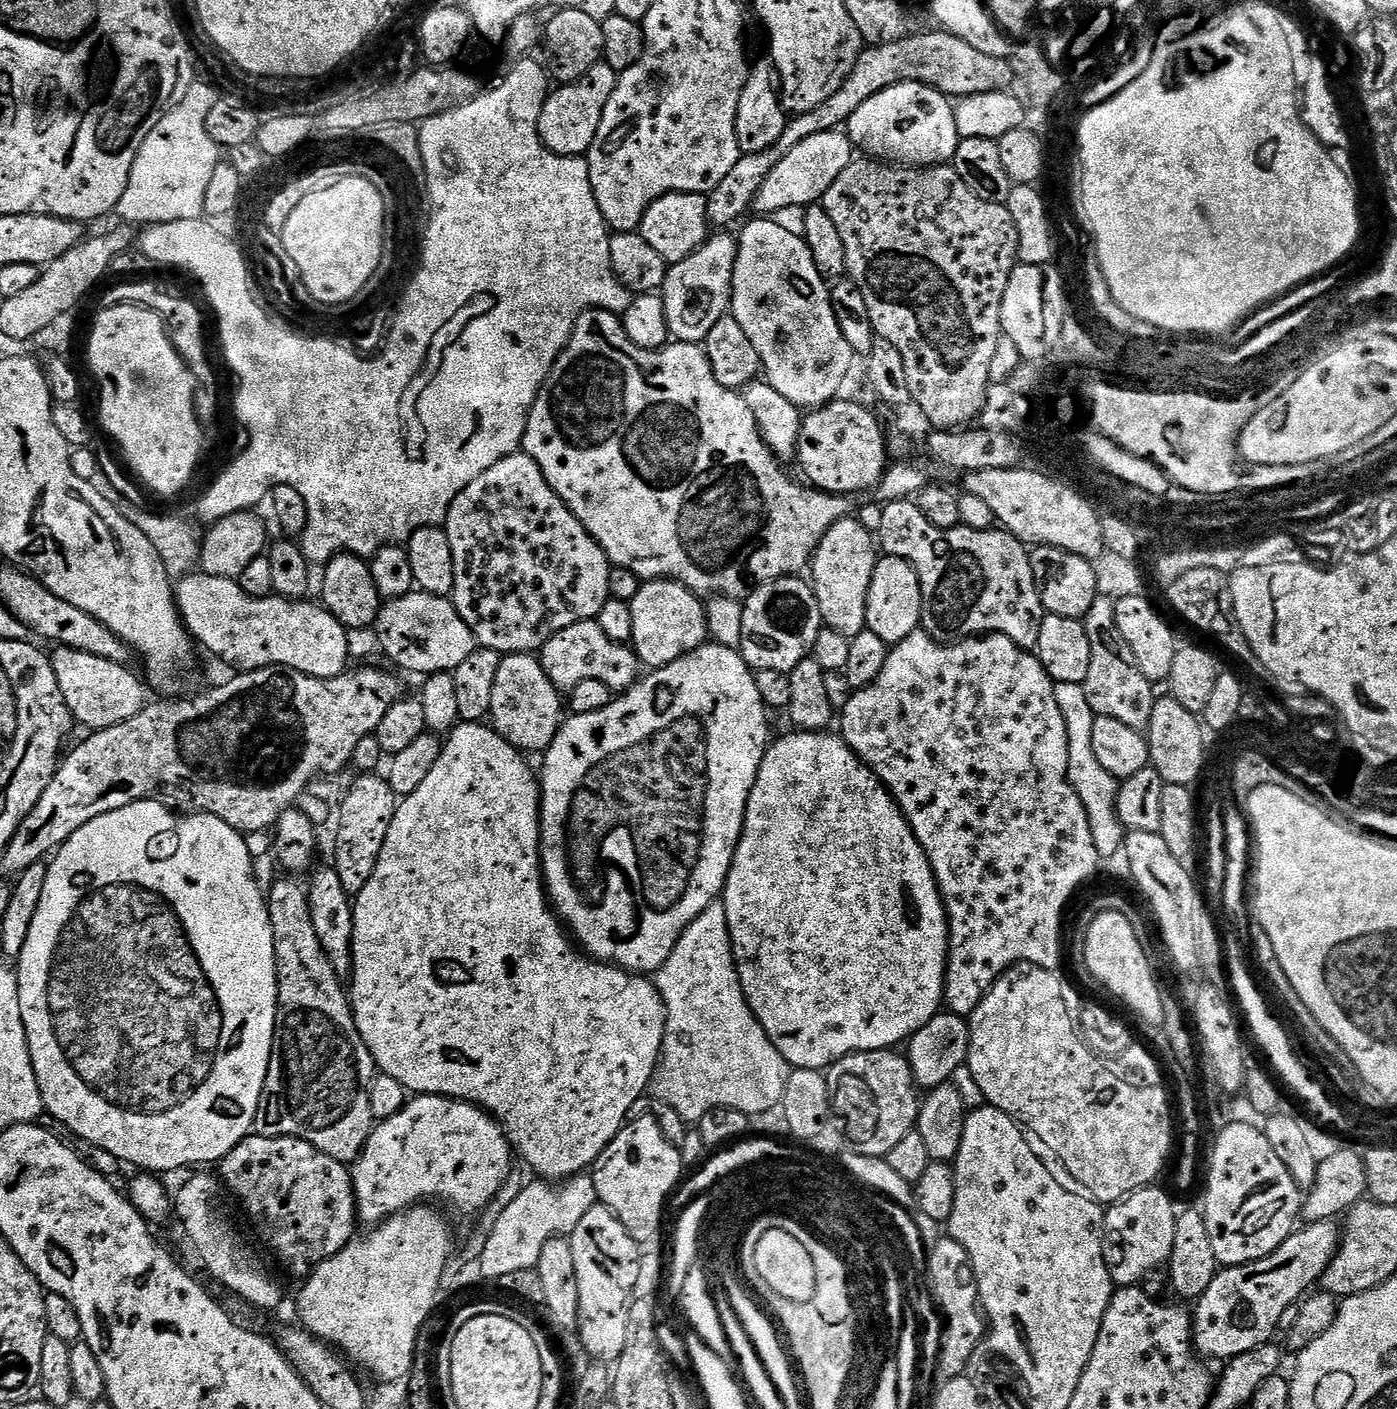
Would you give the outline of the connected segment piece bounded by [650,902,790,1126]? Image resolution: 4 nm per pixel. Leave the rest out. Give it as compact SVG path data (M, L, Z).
M723 903L706 906L706 910L686 926L668 961L654 973L654 983L664 999L668 1021L662 1059L650 1085L651 1095L672 1106L688 1126L699 1125L701 1118L715 1108L742 1110L749 1117L773 1111L784 1096L790 1066L774 1042L770 1042L746 1002Z

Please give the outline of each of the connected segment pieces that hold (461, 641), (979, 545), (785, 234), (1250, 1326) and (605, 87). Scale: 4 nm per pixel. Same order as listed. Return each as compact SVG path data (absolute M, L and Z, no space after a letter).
M419 590L381 603L374 629L383 654L385 652L398 667L417 672L420 678L433 676L435 672L455 672L478 647L470 626L462 622L449 597Z
M911 499L887 501L882 507L882 526L878 533L878 548L883 555L902 558L914 566L922 590L923 631L939 640L951 644L995 634L1010 638L1019 648L1035 649L1038 630L1045 618L1045 610L1034 582L1034 570L1030 566L1030 552L1014 535L1000 526L986 530L974 530L957 526L939 529L927 521L926 515Z
M772 218L756 219L760 220L749 219L749 224L738 232L730 314L738 326L746 330L746 338L754 342L754 350L758 350L760 355L766 383L774 386L774 390L778 390L778 394L782 394L782 398L790 401L795 408L821 408L841 395L840 387L852 368L852 347L846 338L842 338L842 330L834 314L829 281L818 270L804 237L784 230Z
M1330 1220L1313 1224L1305 1223L1297 1227L1292 1235L1286 1238L1286 1242L1282 1242L1282 1246L1278 1246L1278 1250L1274 1250L1266 1258L1249 1264L1221 1267L1217 1271L1214 1282L1210 1282L1210 1287L1206 1289L1206 1294L1202 1294L1194 1304L1192 1343L1195 1351L1201 1357L1213 1356L1220 1362L1227 1362L1234 1359L1236 1355L1245 1354L1246 1351L1269 1343L1274 1337L1272 1335L1277 1335L1282 1314L1286 1314L1286 1310L1293 1307L1305 1293L1319 1285L1326 1266L1330 1266L1336 1249L1340 1247L1341 1235L1342 1228L1339 1223Z
M597 62L585 76L573 80L571 84L560 84L557 92L547 93L536 117L540 140L554 154L559 156L584 156L598 134L598 122L602 122L602 110L616 85L617 73L609 64Z

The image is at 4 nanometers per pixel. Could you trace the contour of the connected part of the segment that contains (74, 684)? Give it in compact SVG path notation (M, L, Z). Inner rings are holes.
M64 645L55 647L51 657L55 678L58 679L67 708L73 719L79 725L81 723L88 727L89 731L100 731L129 721L130 718L136 717L148 702L145 683L142 680L140 682L127 665L86 654L85 651L77 652Z

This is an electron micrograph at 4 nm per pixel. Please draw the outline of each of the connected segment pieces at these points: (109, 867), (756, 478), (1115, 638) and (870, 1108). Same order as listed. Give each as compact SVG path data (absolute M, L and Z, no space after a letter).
M143 800L143 801L142 801L142 802L134 802L134 803L133 803L133 804L131 804L131 805L130 805L130 806L122 806L122 810L114 810L114 811L113 811L113 812L111 812L111 813L110 813L110 814L102 814L102 818L94 818L94 822L86 822L86 826L82 826L82 830L78 830L78 831L77 831L77 832L75 832L75 833L74 833L74 835L73 835L73 836L72 836L72 837L70 837L70 838L69 838L69 840L67 840L67 842L66 842L66 843L64 843L64 844L63 844L63 846L61 846L61 847L60 847L60 849L59 849L59 850L58 850L58 851L57 851L57 852L56 852L56 853L55 853L55 855L53 855L53 856L52 856L52 857L51 857L51 860L50 860L50 863L49 863L49 864L48 864L48 873L47 873L47 874L46 874L46 886L45 886L45 887L44 887L44 889L43 889L43 890L42 890L42 902L38 902L38 910L37 910L37 911L36 911L36 913L35 913L35 914L34 914L34 922L32 922L32 923L31 923L31 924L30 924L30 934L29 934L29 935L28 935L28 937L27 937L27 938L26 938L26 946L24 946L24 947L23 947L23 948L22 948L22 950L21 950L21 951L20 951L20 954L19 954L19 957L18 957L18 963L20 963L20 965L18 965L18 966L17 966L17 965L15 965L15 968L14 968L14 971L15 971L15 974L16 974L16 981L17 981L17 982L18 982L18 1002L19 1002L19 1003L20 1003L20 1005L21 1005L21 1006L22 1006L22 1022L23 1022L23 1023L24 1023L24 1025L25 1025L25 1026L26 1026L26 1038L27 1038L27 1039L28 1039L28 1049L29 1049L29 1050L30 1050L30 1058L31 1058L31 1059L32 1059L32 1065L33 1065L33 1066L34 1066L34 1074L35 1074L35 1075L36 1075L36 1077L37 1077L37 1078L38 1078L38 1090L39 1090L39 1091L40 1091L40 1093L41 1093L41 1094L42 1094L42 1102L43 1102L43 1103L44 1103L44 1110L45 1110L45 1113L47 1113L47 1115L49 1115L49 1116L53 1116L53 1117L54 1117L54 1118L58 1118L58 1122L66 1122L66 1126L70 1126L70 1130L74 1130L74 1134L78 1134L78 1135L79 1135L79 1136L81 1136L81 1137L82 1137L82 1138L86 1138L86 1139L87 1139L87 1140L89 1140L89 1141L90 1141L90 1142L94 1142L94 1143L95 1143L95 1144L97 1144L97 1145L98 1145L98 1146L102 1146L102 1150L110 1150L110 1154L114 1154L114 1155L115 1155L115 1156L117 1156L117 1158L119 1158L119 1160L120 1160L120 1161L121 1161L121 1162L123 1162L123 1163L124 1163L124 1164L125 1164L125 1165L128 1165L128 1164L137 1164L137 1166L138 1166L138 1167L140 1167L140 1168L137 1168L137 1169L140 1169L140 1170L147 1170L147 1171L148 1171L148 1172L149 1172L149 1173L152 1173L152 1174L161 1174L161 1173L160 1173L160 1172L176 1172L176 1171L178 1171L178 1170L179 1170L179 1168L188 1168L188 1167L190 1167L190 1166L191 1166L191 1164L212 1164L212 1163L213 1163L213 1164L212 1164L212 1165L215 1165L215 1164L216 1164L216 1163L217 1163L217 1162L219 1162L219 1161L222 1161L222 1160L224 1160L224 1159L225 1159L225 1158L226 1158L226 1154L230 1154L230 1150L234 1150L234 1146L238 1146L238 1142L242 1142L242 1141L243 1141L243 1140L245 1140L245 1138L246 1138L246 1137L248 1137L248 1135L249 1135L249 1134L250 1134L250 1133L251 1133L251 1132L252 1132L252 1131L253 1131L253 1128L254 1128L254 1125L255 1125L255 1122L256 1122L256 1115L257 1115L257 1114L258 1114L258 1106L259 1106L259 1105L260 1105L260 1099L261 1099L261 1098L262 1098L262 1090L263 1090L263 1089L264 1089L264 1083L265 1083L265 1082L266 1082L266 1074L267 1074L267 1073L268 1073L268 1067L269 1067L269 1066L270 1066L270 1058L271 1058L271 1057L272 1057L272 1047L273 1047L273 1046L274 1046L274 1038L275 1038L275 1037L276 1037L276 1003L277 1003L277 1002L278 1002L278 982L277 982L277 981L276 981L276 955L275 955L275 954L274 954L274 930L273 930L273 929L272 929L272 927L271 927L271 926L270 926L270 914L269 914L269 913L268 913L268 901L267 901L267 899L266 899L266 896L265 896L265 893L264 893L264 892L263 892L263 891L262 891L262 888L261 888L261 892L260 892L260 884L259 884L259 882L258 882L258 881L256 881L256 872L255 872L255 870L254 870L254 869L252 869L252 852L251 852L251 850L250 850L250 849L248 849L248 844L247 844L247 842L246 842L246 841L244 841L244 840L247 840L247 839L245 839L245 837L244 837L244 836L243 836L243 835L241 835L241 833L238 833L238 832L235 832L235 830L234 830L234 829L232 829L232 827L231 827L231 826L230 826L230 825L228 825L228 824L227 824L227 823L226 823L226 822L222 822L222 818L218 818L218 817L217 817L217 816L208 816L208 815L206 815L206 814L205 814L205 812L197 812L197 813L195 813L195 814L177 814L177 813L175 813L175 812L173 812L173 811L172 811L172 809L171 809L171 808L167 808L167 807L166 807L166 806L162 806L162 805L161 805L161 804L159 804L159 803L158 803L158 802L154 802L154 801L153 801L153 800Z
M589 308L578 318L572 337L554 362L546 382L540 387L538 398L528 415L522 451L542 470L546 482L562 498L562 502L582 522L582 526L602 546L608 555L608 563L630 570L641 581L677 580L701 598L728 596L743 601L748 593L762 584L780 580L784 576L803 573L811 565L816 548L822 542L826 530L834 522L849 515L847 495L832 495L812 486L799 484L784 473L785 465L761 438L754 414L737 389L722 386L714 378L714 370L708 361L708 353L698 344L669 342L662 348L639 348L626 334L623 319L605 308Z
M1096 595L1094 606L1086 610L1083 622L1086 638L1090 638L1090 674L1086 674L1083 683L1090 710L1097 717L1118 718L1118 722L1131 728L1147 729L1152 713L1152 684L1142 674L1142 670L1138 670L1138 662L1134 662L1130 645L1118 630L1116 601Z
M885 1050L882 1052L853 1052L827 1069L826 1075L830 1094L832 1095L832 1111L837 1117L844 1119L844 1132L853 1149L862 1155L887 1157L890 1150L908 1132L917 1127L917 1116L921 1101L916 1098L918 1085L913 1079L912 1068L899 1051Z

